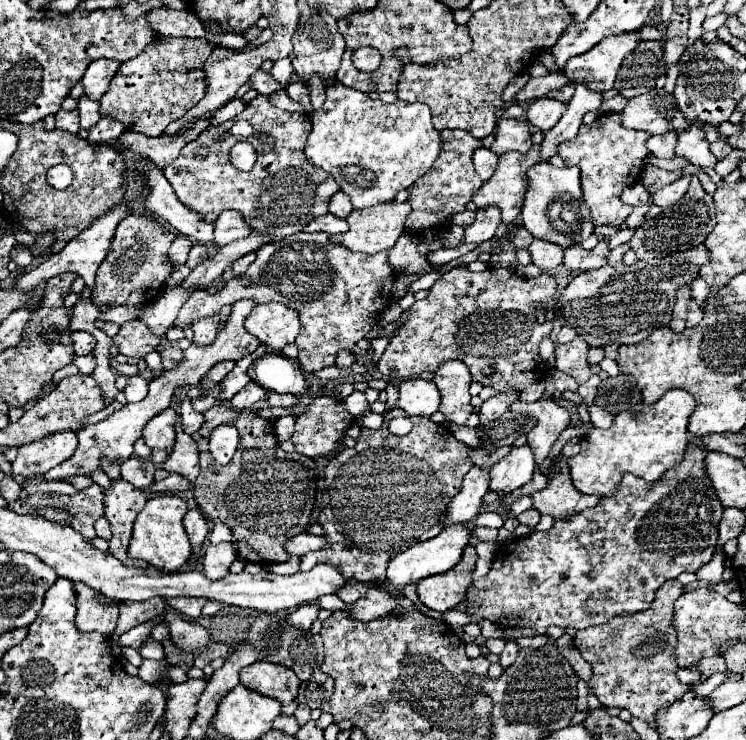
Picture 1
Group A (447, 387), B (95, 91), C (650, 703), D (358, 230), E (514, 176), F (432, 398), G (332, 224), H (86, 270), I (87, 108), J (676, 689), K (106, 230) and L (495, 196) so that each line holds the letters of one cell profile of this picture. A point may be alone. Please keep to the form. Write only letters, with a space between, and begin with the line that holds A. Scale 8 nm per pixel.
A
B
C J
D
E L
F
G
H K
I

